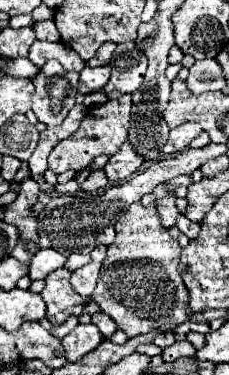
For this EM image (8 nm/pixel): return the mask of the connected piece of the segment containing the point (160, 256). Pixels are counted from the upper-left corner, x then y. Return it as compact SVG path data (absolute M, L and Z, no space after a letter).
M132 204L116 220L114 228L116 228L116 240L114 240L114 244L108 246L106 260L100 268L98 284L92 294L92 300L98 304L98 308L102 312L106 312L118 324L118 328L122 332L126 332L126 336L130 336L130 338L150 332L154 328L170 330L172 326L186 322L188 314L192 314L192 312L188 310L188 290L186 290L186 286L180 278L180 272L178 272L180 244L176 242L176 238L172 238L168 234L166 228L162 228L158 210L152 204L150 206Z

